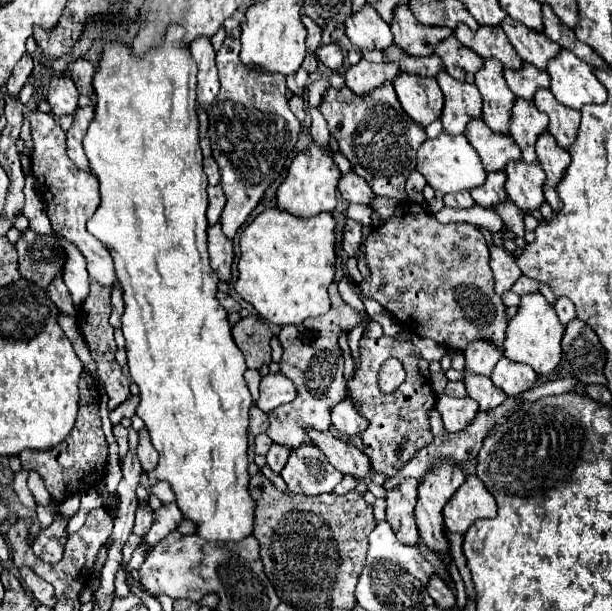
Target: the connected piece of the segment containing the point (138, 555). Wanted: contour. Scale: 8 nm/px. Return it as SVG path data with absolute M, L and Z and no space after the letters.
M143 540L143 544L133 552L133 556L131 556L131 560L125 564L125 570L133 570L133 568L139 568L141 564L143 564L143 560L145 560L145 550L147 550L147 544L145 544L145 540Z

